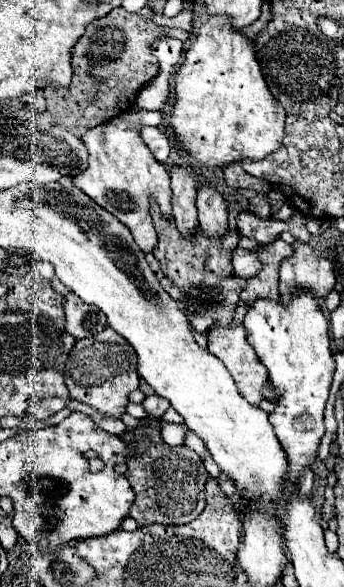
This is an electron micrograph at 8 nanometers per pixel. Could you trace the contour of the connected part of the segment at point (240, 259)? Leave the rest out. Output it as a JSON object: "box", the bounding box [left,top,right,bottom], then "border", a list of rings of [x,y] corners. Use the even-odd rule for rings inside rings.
{"box":[235,249,261,279],"border":[[[235,249],[235,277],[249,279],[261,271],[261,261],[257,259],[255,253],[245,251],[245,249]]]}

